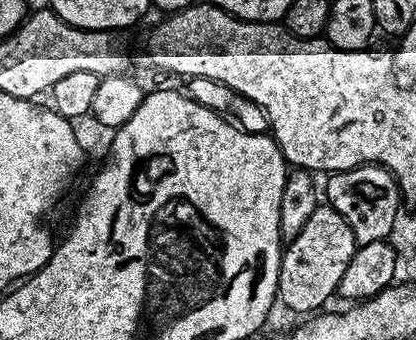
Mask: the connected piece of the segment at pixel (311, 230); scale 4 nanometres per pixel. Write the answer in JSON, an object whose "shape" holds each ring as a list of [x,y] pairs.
{"shape":[[[319,204],[316,212],[308,219],[308,224],[300,231],[300,236],[285,247],[278,273],[278,298],[294,314],[306,316],[318,312],[330,297],[338,294],[340,276],[344,276],[344,268],[348,268],[348,260],[352,260],[355,248],[352,228],[333,210],[329,204]]]}

